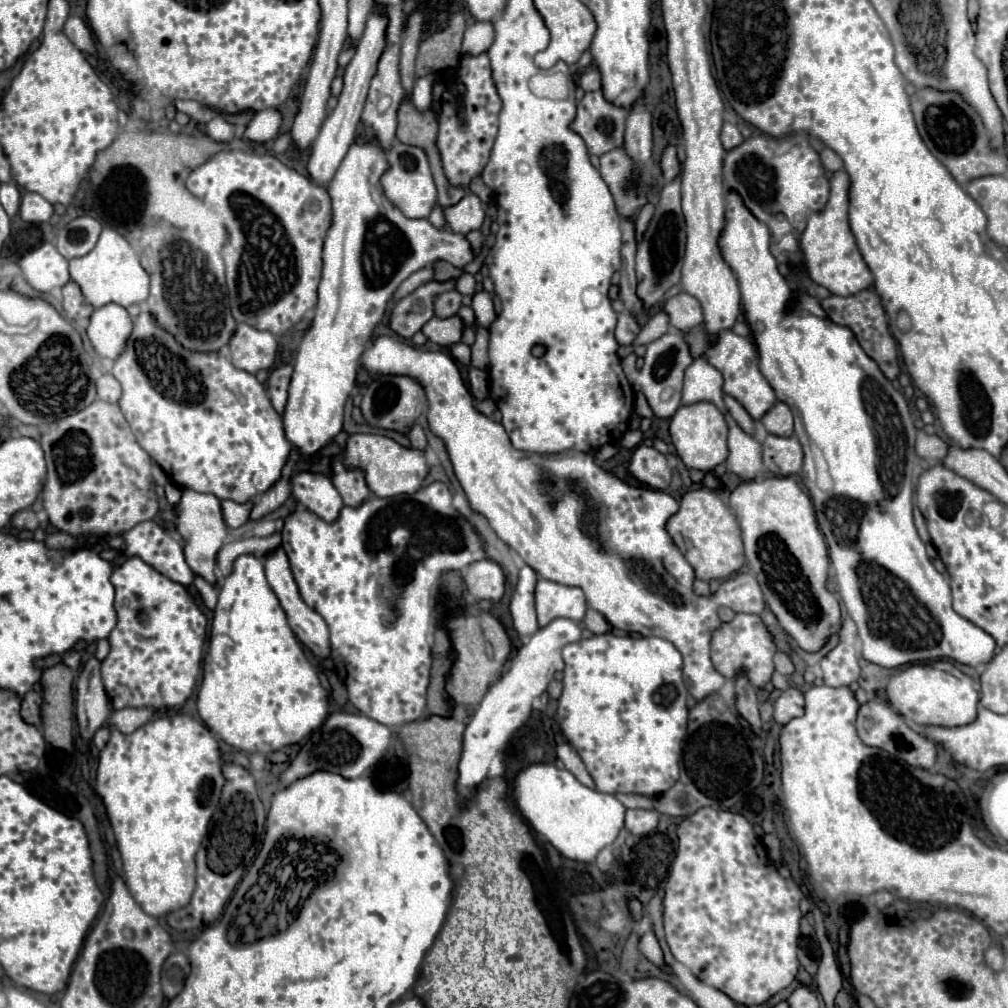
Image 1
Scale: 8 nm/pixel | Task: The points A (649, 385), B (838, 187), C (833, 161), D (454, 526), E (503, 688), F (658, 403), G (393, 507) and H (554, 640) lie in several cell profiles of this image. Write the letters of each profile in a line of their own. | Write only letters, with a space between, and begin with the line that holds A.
A F
B
C
D G
E H

